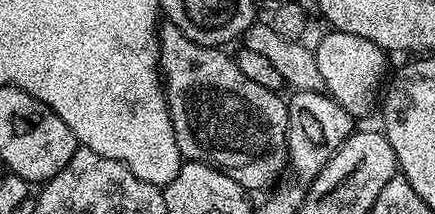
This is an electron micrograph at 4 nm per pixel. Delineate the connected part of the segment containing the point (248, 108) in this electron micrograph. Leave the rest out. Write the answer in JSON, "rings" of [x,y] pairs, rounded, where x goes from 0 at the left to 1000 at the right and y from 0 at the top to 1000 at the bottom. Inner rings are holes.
{"rings":[[[391,107],[366,121],[363,206],[368,220],[368,336],[377,444],[386,463],[386,514],[391,519],[391,556],[400,575],[400,631],[414,692],[416,738],[423,752],[467,752],[474,771],[490,771],[501,799],[529,818],[529,836],[545,846],[566,893],[607,879],[607,888],[614,888],[618,874],[632,869],[641,850],[634,841],[641,836],[644,804],[657,790],[662,771],[662,495],[655,458],[644,435],[621,425],[611,407],[593,407],[593,388],[575,388],[575,369],[566,369],[566,350],[556,350],[556,332],[547,332],[540,280],[515,252],[522,243],[513,224],[446,201],[434,173],[418,164],[418,145],[409,145],[409,126],[400,126]]]}

